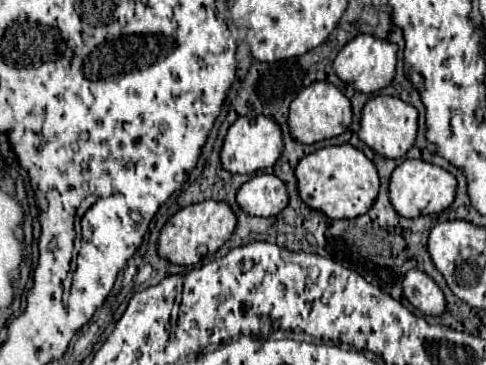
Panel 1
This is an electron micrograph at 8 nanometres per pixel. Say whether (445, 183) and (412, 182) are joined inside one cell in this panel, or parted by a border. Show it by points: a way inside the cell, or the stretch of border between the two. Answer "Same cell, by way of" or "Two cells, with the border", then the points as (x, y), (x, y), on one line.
Same cell, by way of (426, 183)

